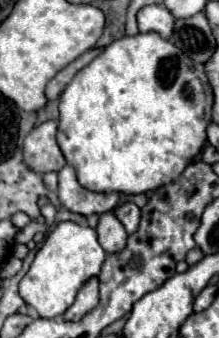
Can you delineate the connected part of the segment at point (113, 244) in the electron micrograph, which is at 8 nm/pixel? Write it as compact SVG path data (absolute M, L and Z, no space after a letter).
M114 213L100 215L96 233L98 233L98 241L106 253L118 253L126 247L128 233L124 231L124 227L120 227L120 221L114 217Z

